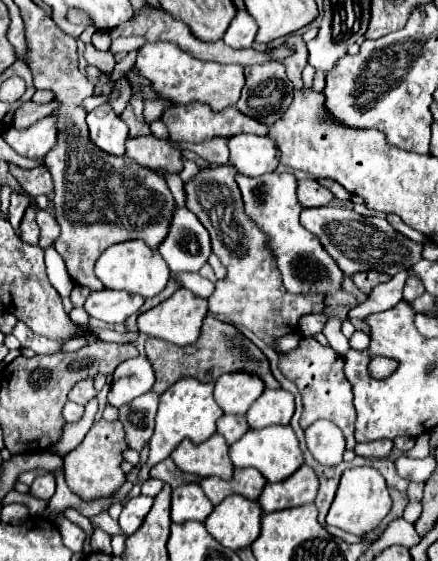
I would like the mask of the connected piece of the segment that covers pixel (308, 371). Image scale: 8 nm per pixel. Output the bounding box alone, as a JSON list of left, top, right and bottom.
[280,337,356,449]

